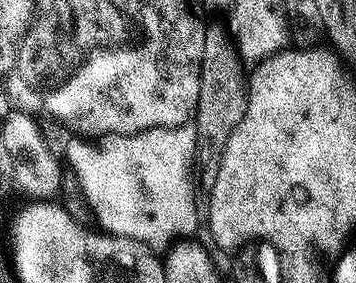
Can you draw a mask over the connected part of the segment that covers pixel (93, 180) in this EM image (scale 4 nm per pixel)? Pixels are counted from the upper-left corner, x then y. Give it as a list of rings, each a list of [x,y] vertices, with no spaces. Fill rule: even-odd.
[[[190,124],[172,128],[157,126],[138,134],[108,134],[93,140],[74,136],[64,158],[66,162],[70,161],[68,166],[79,182],[81,197],[90,205],[95,220],[99,222],[97,225],[105,233],[115,234],[118,238],[131,238],[155,252],[166,252],[185,235],[182,233],[194,214],[194,156],[190,152],[178,154],[182,142],[190,144],[193,140],[194,127]]]

